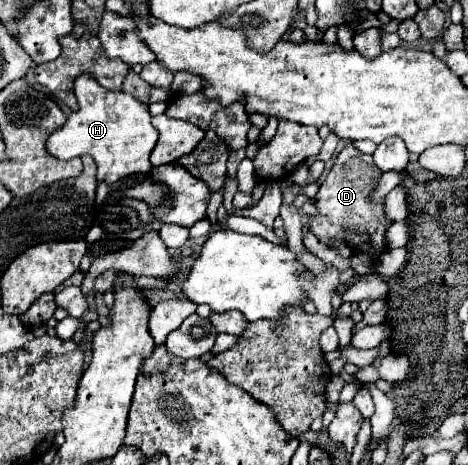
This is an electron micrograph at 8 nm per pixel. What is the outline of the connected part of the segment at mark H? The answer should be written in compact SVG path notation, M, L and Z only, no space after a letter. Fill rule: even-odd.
M93 75L75 79L75 97L79 109L67 117L67 123L55 129L47 139L47 153L57 159L91 155L97 163L97 181L115 183L133 173L149 173L149 155L157 143L157 129L151 125L149 107L125 91L109 91Z

